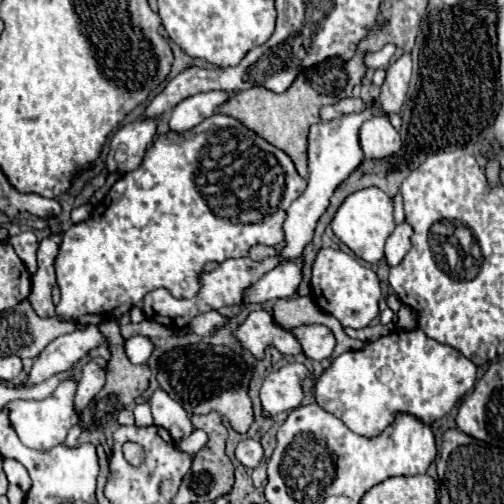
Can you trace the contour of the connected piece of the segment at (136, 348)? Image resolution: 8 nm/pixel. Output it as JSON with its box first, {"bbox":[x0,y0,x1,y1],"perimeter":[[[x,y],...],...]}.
{"bbox":[126,336,154,364],"perimeter":[[[132,336],[126,340],[126,354],[132,364],[144,364],[152,350],[154,346],[146,336]]]}

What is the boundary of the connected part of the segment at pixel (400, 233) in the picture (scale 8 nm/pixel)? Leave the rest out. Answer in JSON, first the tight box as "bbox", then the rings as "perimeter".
{"bbox":[386,220,412,266],"perimeter":[[[404,220],[400,222],[386,242],[386,260],[390,266],[396,266],[412,246],[412,226]]]}

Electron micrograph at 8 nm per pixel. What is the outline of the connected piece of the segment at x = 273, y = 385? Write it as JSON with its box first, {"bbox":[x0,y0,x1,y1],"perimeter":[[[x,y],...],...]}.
{"bbox":[260,364,308,418],"perimeter":[[[286,364],[280,370],[268,374],[262,384],[260,400],[262,400],[262,414],[272,418],[284,410],[294,410],[302,400],[300,382],[308,376],[308,368],[304,364]]]}

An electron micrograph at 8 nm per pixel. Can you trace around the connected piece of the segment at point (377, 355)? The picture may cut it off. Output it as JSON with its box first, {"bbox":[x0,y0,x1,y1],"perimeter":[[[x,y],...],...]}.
{"bbox":[314,330,476,436],"perimeter":[[[394,330],[386,336],[380,336],[374,342],[366,342],[362,350],[350,350],[340,354],[332,364],[322,372],[316,382],[314,394],[316,402],[336,418],[340,418],[352,432],[360,436],[380,436],[388,424],[392,424],[396,414],[416,416],[424,424],[434,424],[444,418],[454,404],[474,388],[476,382],[476,366],[464,358],[458,350],[440,344],[428,338],[422,330]]]}

